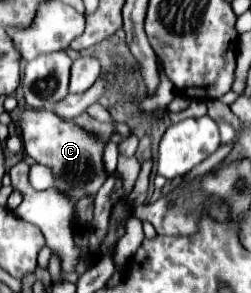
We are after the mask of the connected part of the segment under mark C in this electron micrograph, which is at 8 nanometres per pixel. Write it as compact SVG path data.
M36 109L22 111L20 129L25 154L37 163L48 165L54 171L58 191L64 191L74 203L78 203L78 199L84 195L94 197L98 193L98 189L106 181L102 165L104 143L100 141L100 137L86 133L74 123L62 121L52 111L36 111Z

